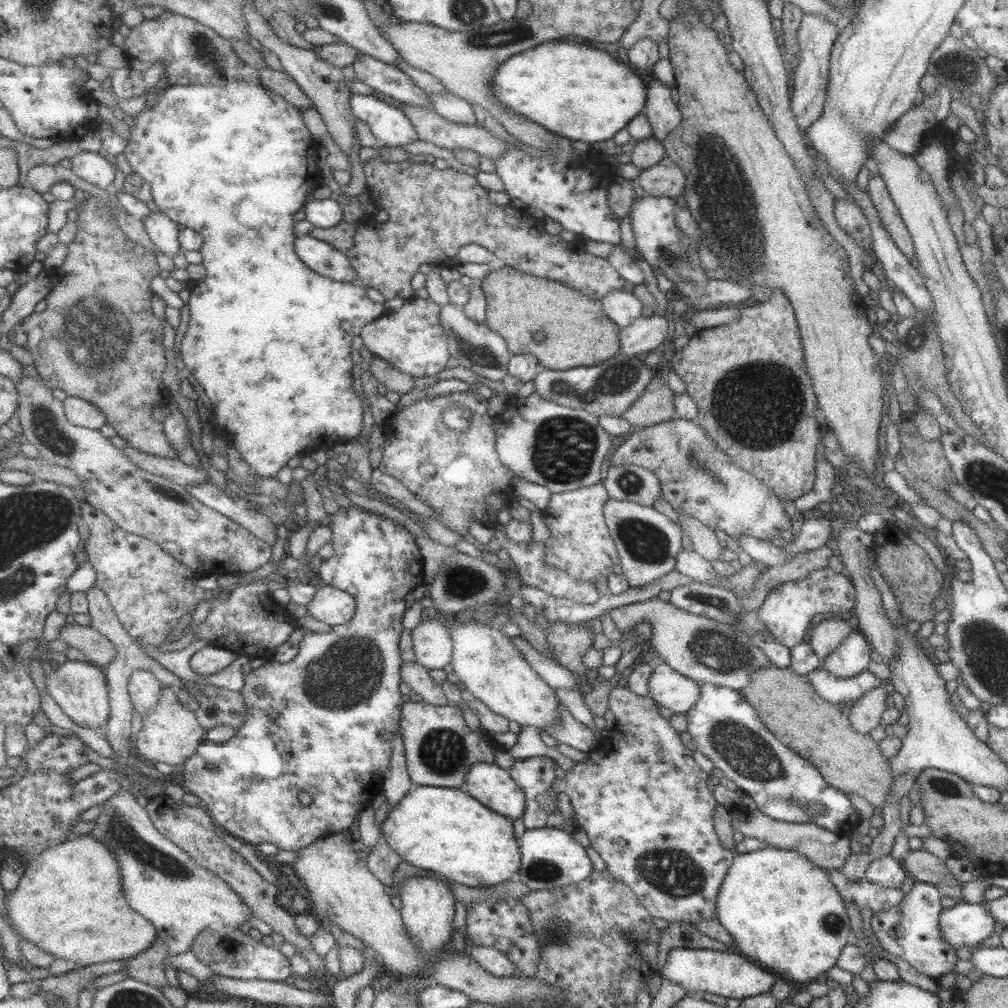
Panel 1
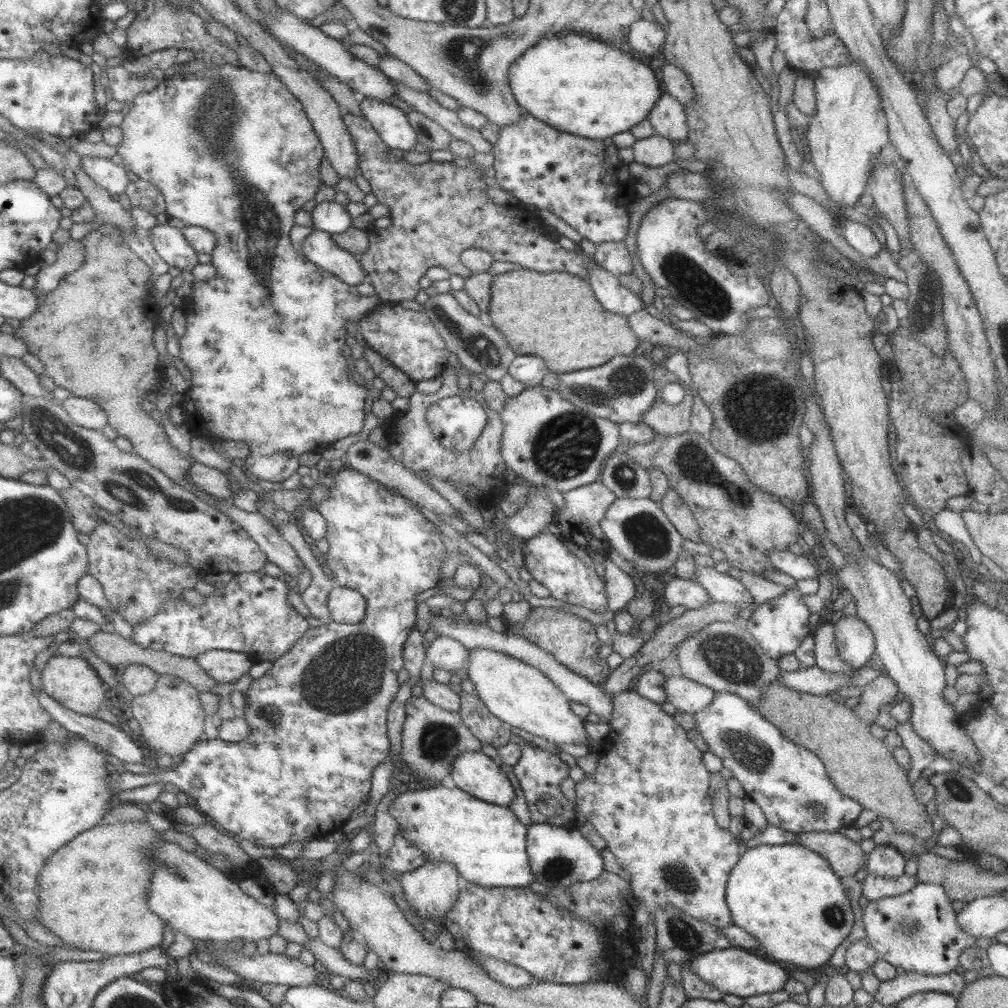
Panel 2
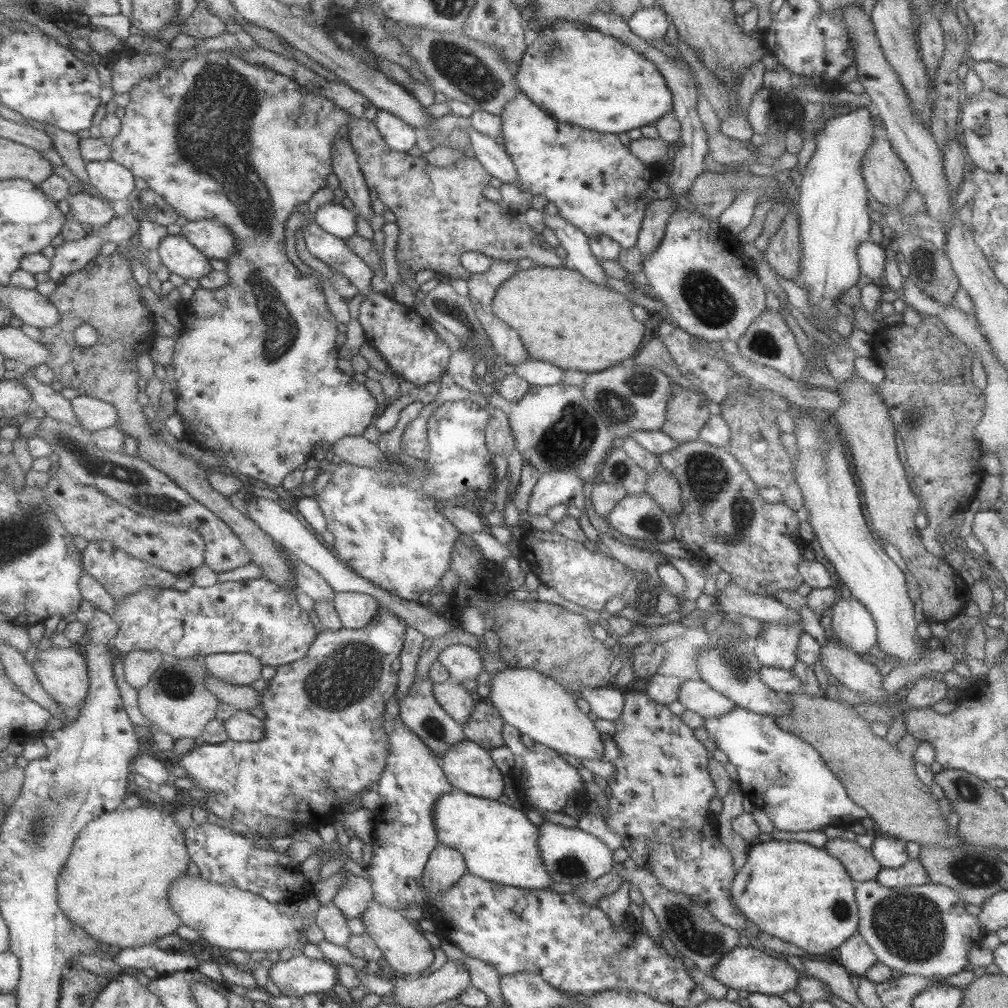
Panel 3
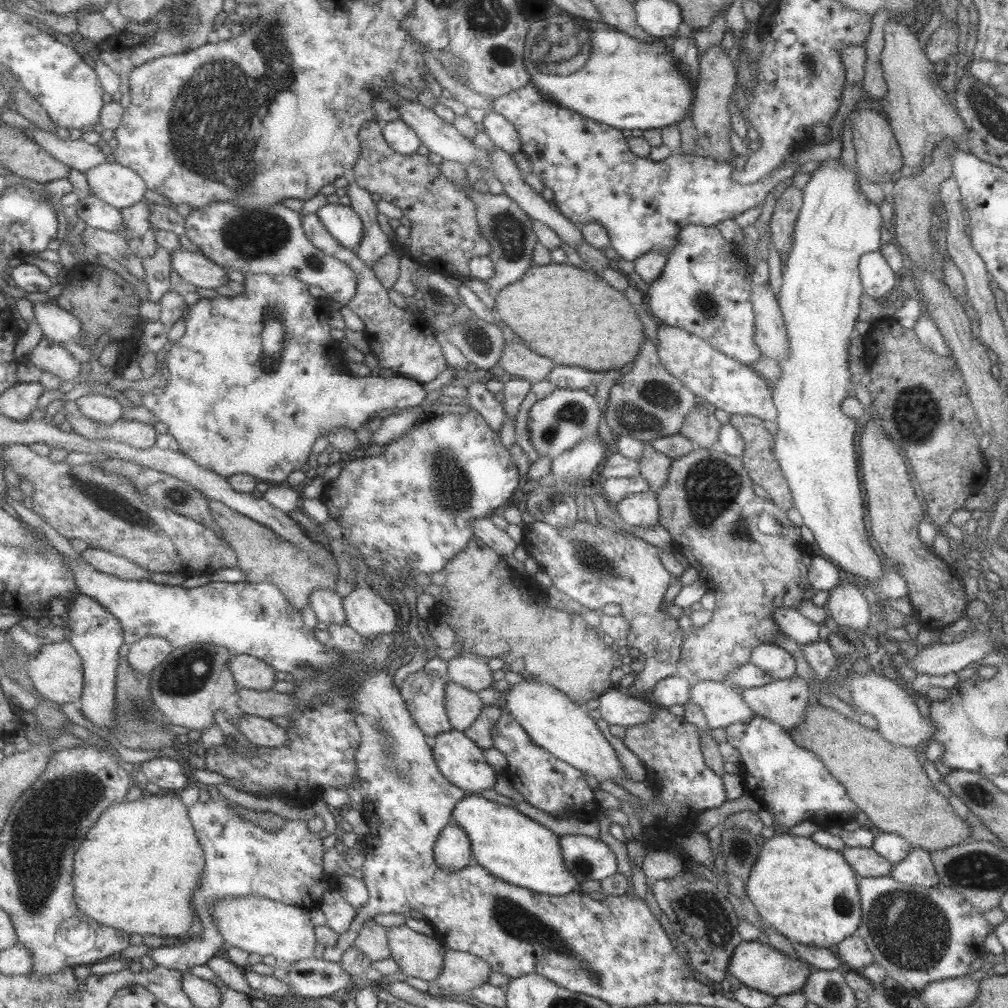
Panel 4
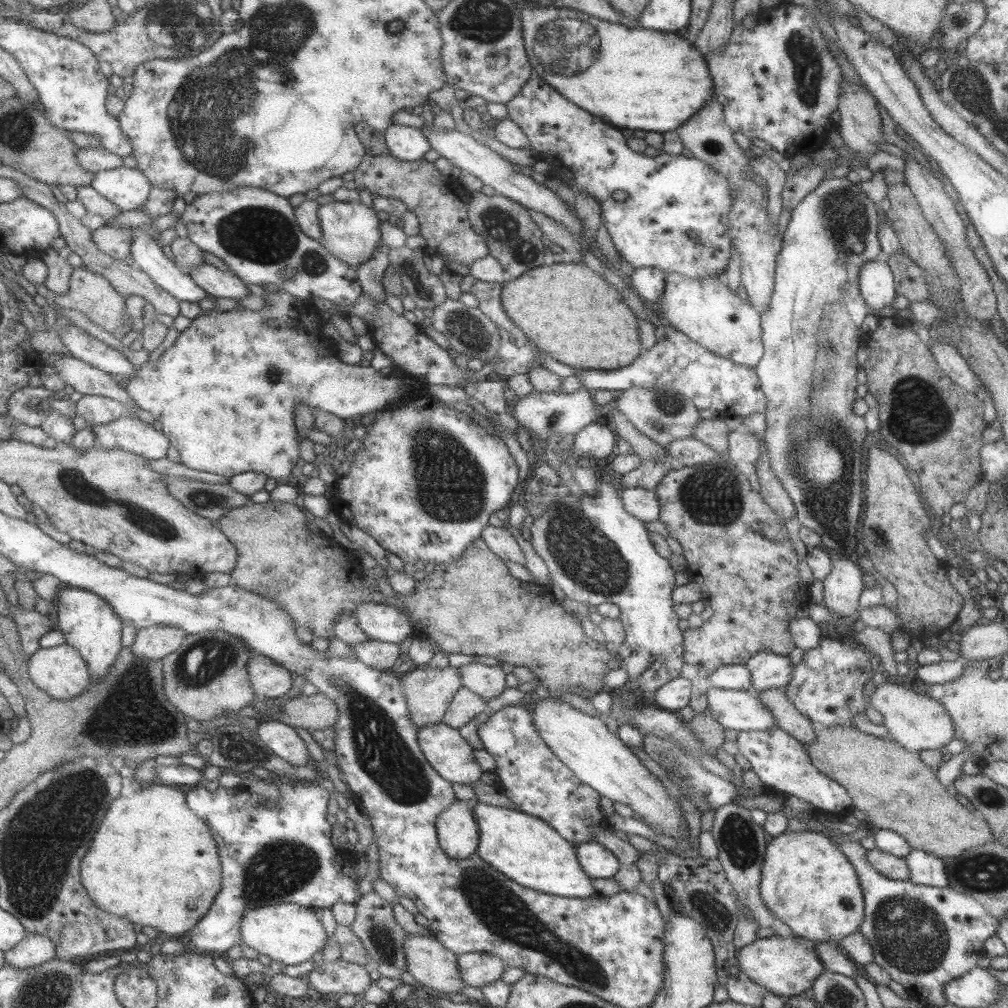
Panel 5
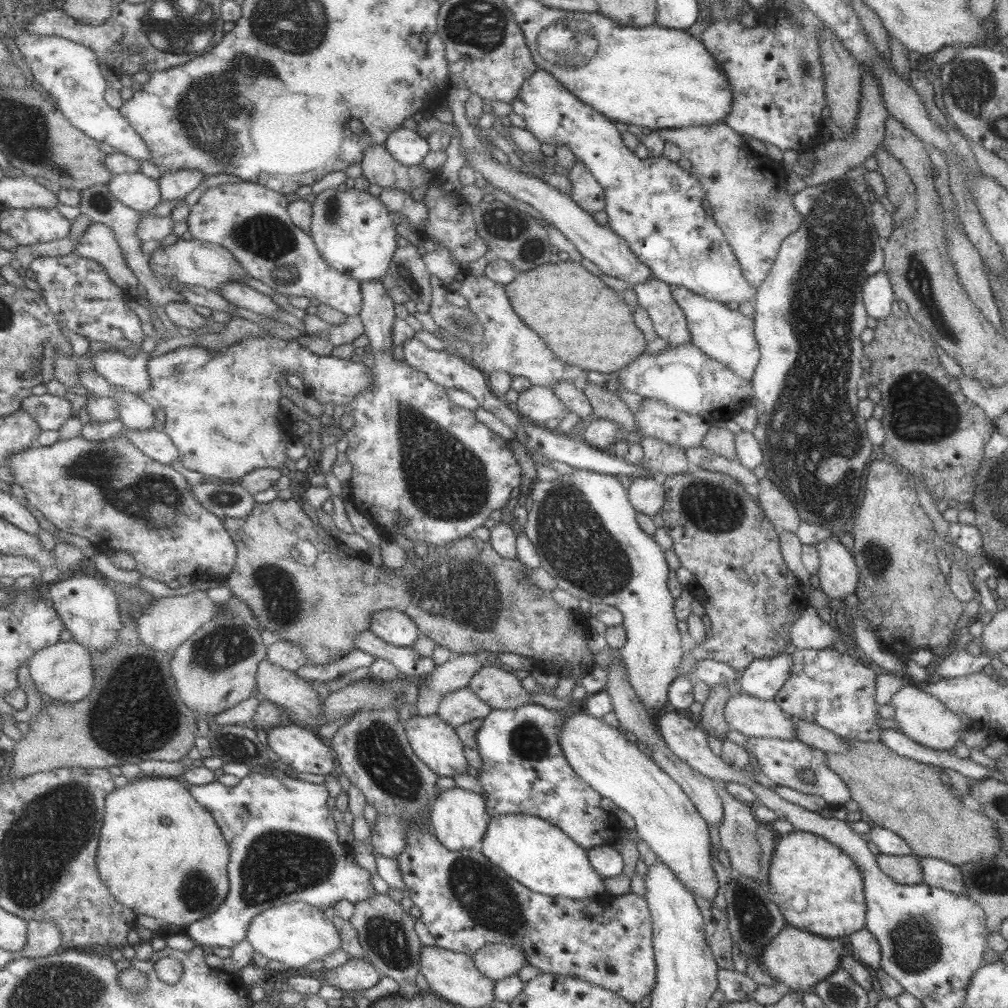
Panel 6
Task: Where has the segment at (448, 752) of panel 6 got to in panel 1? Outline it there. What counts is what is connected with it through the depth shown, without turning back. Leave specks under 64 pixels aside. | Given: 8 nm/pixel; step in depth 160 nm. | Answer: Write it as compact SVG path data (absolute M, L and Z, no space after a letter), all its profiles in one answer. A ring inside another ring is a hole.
M486 762L473 764L468 770L468 774L465 775L464 783L460 789L469 793L469 796L476 797L489 810L513 821L522 816L526 805L524 792L511 780L508 769L500 768L494 762L491 764Z

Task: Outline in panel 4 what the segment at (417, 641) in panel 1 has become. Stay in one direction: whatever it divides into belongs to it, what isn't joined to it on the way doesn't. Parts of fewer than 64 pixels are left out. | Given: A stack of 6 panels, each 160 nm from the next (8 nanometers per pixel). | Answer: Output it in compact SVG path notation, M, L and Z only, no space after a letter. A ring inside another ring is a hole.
M463 651L447 660L447 680L476 693L490 686L491 673L485 659L470 652Z

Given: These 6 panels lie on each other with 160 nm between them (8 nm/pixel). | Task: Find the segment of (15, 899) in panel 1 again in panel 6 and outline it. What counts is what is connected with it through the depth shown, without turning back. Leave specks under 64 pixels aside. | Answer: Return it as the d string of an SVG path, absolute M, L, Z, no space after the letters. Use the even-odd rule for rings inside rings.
M137 777L133 779L127 786L118 788L112 792L106 802L106 819L103 826L103 838L101 838L101 848L98 852L99 856L97 864L99 864L101 878L106 882L113 896L121 904L132 908L137 914L145 914L159 920L159 923L165 926L190 925L193 922L204 919L206 916L215 912L221 904L228 898L231 888L228 864L232 859L232 849L229 847L229 841L224 837L220 824L217 824L216 817L213 816L209 809L199 804L189 785L180 778L174 777Z

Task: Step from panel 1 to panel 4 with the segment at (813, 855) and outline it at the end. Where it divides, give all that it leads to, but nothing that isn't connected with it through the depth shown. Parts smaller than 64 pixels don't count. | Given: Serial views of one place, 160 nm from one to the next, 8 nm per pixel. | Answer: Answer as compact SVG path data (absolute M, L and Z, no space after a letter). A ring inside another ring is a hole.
M845 846L840 854L858 878L861 876L885 876L893 866L891 862L877 855L871 848L849 848L849 846Z

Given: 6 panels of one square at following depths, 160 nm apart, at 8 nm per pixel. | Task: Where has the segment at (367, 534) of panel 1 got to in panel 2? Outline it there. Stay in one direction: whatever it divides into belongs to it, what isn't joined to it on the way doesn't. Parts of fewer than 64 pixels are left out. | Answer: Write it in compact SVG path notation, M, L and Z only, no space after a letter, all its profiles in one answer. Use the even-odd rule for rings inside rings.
M344 467L343 470L333 473L334 485L331 486L331 495L315 507L327 519L328 533L326 539L330 542L330 551L327 554L326 565L331 575L335 576L340 586L359 591L369 602L367 618L361 624L344 624L330 622L331 624L315 623L300 643L296 645L288 654L281 656L273 662L272 667L265 672L262 677L251 682L246 691L242 691L247 699L244 708L244 718L250 726L250 735L239 742L229 742L221 738L201 739L187 754L183 756L183 761L175 766L160 769L159 772L147 774L134 774L124 771L123 773L113 773L108 776L108 782L115 793L125 790L133 790L140 786L155 784L156 782L169 782L174 784L179 790L190 796L196 805L220 831L228 831L245 840L250 840L258 847L266 851L272 848L286 846L292 842L303 842L310 838L320 838L327 833L338 831L342 826L351 820L351 814L355 812L357 806L368 803L372 791L372 780L376 768L390 758L392 751L392 740L388 733L389 710L393 701L397 699L399 687L399 676L397 672L404 668L404 650L408 643L409 636L415 628L416 605L415 596L425 590L438 587L440 581L439 566L445 560L447 550L437 537L433 527L433 522L423 518L423 515L407 501L405 495L397 495L397 492L389 492L389 487L381 481L374 480L371 476L363 474L357 469ZM193 778L199 778L202 782L200 789L192 788Z

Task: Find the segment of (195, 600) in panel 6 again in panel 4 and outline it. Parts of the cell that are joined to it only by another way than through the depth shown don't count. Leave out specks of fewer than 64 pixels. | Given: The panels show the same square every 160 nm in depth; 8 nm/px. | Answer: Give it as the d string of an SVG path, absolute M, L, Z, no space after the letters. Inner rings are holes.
M147 636L131 646L127 659L137 674L151 674L173 650L173 645L167 639Z

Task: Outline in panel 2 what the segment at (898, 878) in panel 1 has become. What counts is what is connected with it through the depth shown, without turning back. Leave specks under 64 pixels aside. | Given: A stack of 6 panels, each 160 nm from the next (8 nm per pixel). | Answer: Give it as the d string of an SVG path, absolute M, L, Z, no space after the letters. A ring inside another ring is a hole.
M888 843L875 846L871 853L867 854L866 874L881 878L895 878L901 876L907 856L901 854Z

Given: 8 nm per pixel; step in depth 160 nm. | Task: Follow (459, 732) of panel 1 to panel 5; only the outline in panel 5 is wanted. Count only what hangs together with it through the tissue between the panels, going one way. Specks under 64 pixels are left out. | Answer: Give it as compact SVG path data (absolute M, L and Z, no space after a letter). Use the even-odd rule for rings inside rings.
M449 664L443 668L412 667L406 674L402 674L403 689L412 713L413 724L420 729L426 724L441 723L445 712L448 711L452 697L462 686L459 669Z

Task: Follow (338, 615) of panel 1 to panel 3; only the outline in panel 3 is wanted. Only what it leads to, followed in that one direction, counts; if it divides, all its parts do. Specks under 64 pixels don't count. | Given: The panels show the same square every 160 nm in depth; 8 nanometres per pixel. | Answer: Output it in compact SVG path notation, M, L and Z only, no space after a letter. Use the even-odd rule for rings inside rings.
M341 592L335 596L335 608L344 628L365 628L379 616L379 602L363 592Z

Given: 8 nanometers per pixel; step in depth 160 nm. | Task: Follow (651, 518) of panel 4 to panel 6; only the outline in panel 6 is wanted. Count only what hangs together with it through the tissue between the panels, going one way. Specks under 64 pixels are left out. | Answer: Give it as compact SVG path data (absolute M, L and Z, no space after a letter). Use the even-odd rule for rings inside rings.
M641 476L631 478L625 483L628 501L633 510L649 517L660 512L664 503L664 490L660 480Z

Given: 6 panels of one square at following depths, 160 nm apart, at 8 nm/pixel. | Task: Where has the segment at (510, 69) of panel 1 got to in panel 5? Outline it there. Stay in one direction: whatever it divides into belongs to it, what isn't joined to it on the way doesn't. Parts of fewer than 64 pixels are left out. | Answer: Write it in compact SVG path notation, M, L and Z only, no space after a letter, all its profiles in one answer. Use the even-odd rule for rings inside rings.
M519 4L522 10L524 49L533 74L541 77L541 80L547 82L569 102L589 112L589 115L598 117L605 124L619 130L642 130L661 134L675 131L683 122L695 115L697 110L701 110L705 102L715 98L713 80L706 59L685 36L681 37L676 32L659 32L639 26L611 24L563 6L557 8L550 4L548 7L537 8ZM593 44L599 45L597 58L591 55L593 52L585 50L587 46Z

